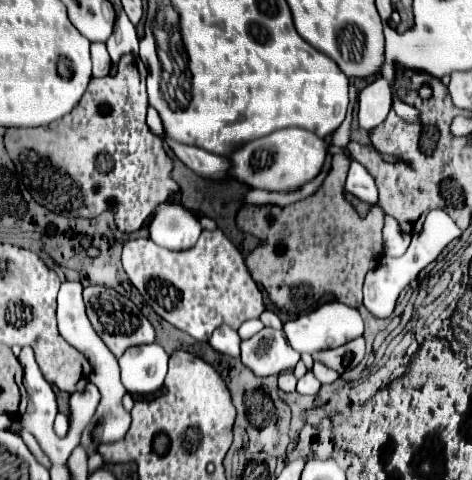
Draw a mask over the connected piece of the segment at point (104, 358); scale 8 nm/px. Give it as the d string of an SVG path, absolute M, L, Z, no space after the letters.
M64 281L62 287L60 287L60 291L58 291L58 329L60 329L60 335L90 361L90 365L92 365L90 383L94 383L98 387L100 395L102 395L100 405L98 405L98 409L96 409L90 425L82 431L82 441L80 441L80 445L84 447L84 451L88 455L94 455L96 449L98 449L98 445L120 441L126 435L126 431L130 429L132 417L130 417L130 413L122 405L122 397L126 395L126 389L124 389L124 385L120 381L118 361L112 355L112 351L104 345L104 341L98 337L98 333L94 331L94 327L90 325L90 321L86 317L80 281Z

